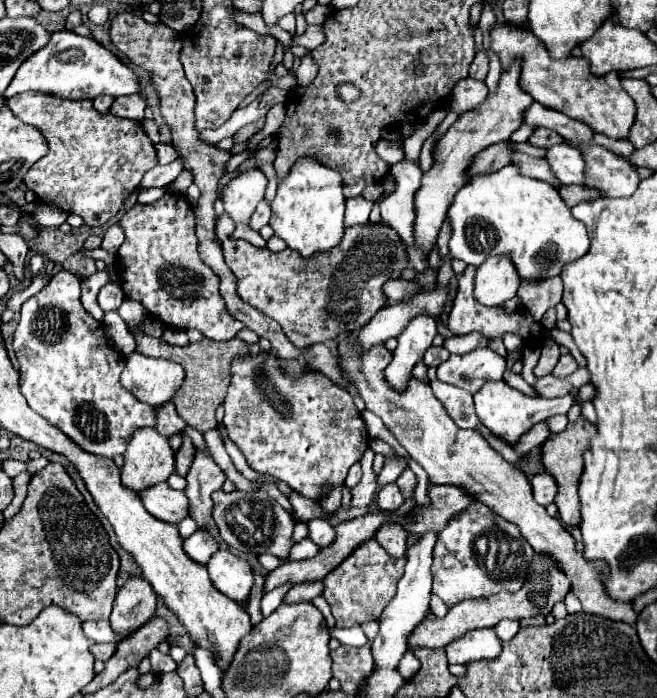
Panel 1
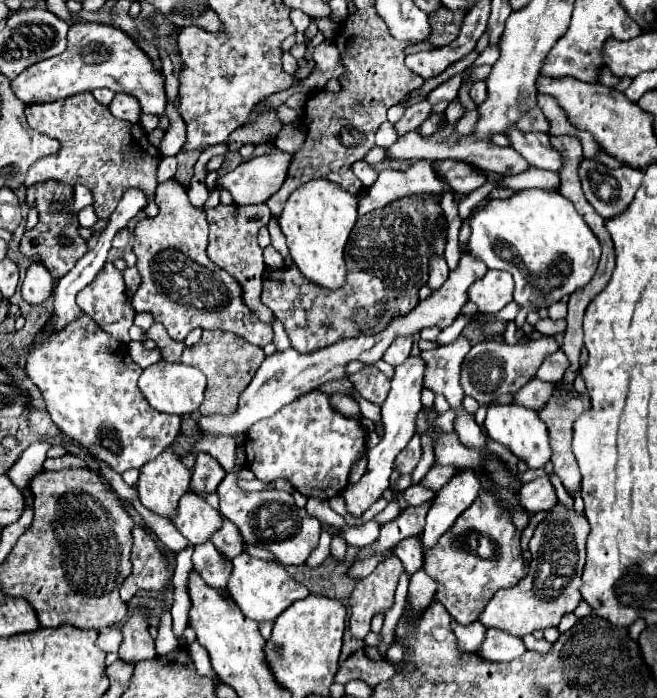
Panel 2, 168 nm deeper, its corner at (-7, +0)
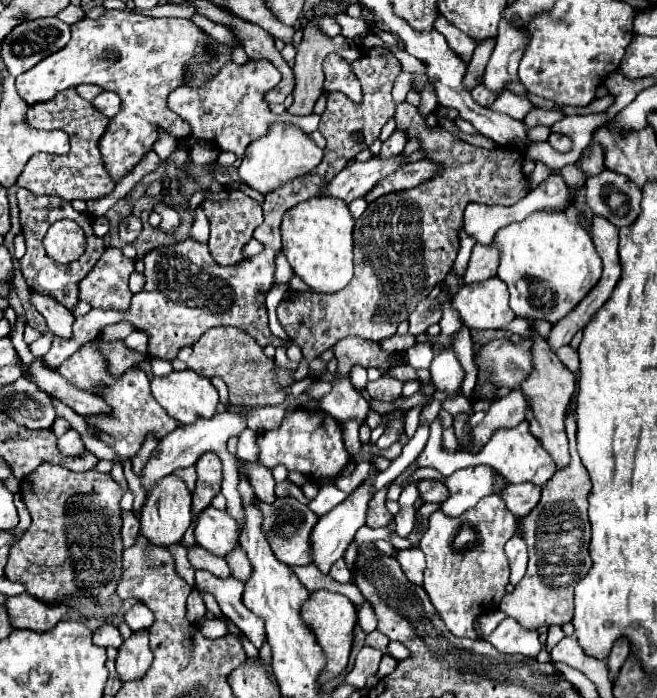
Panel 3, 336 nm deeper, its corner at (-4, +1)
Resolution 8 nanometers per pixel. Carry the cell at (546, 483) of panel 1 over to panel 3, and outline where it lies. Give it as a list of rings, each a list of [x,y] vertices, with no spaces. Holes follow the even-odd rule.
[[[509,483],[507,489],[503,489],[501,497],[513,515],[523,517],[539,503],[539,493],[541,493],[541,487],[535,487],[531,483],[523,483],[523,485]]]

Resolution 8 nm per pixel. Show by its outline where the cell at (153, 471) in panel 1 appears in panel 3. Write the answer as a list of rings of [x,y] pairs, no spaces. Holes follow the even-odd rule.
[[[167,475],[163,477],[149,493],[147,503],[141,511],[141,527],[139,527],[139,535],[147,539],[149,545],[153,547],[169,547],[175,545],[183,539],[183,533],[189,529],[193,519],[193,511],[191,511],[191,493],[187,489],[187,485],[175,477],[175,475]]]

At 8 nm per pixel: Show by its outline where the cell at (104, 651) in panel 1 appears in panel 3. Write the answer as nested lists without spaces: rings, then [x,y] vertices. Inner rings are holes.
[[[105,623],[101,625],[99,629],[93,631],[93,643],[99,645],[99,647],[119,647],[123,643],[121,635],[119,635],[119,629],[111,623]]]

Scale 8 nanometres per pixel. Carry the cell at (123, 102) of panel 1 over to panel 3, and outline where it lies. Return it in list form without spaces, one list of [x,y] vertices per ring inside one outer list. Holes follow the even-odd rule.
[[[103,91],[91,103],[95,105],[95,109],[99,109],[101,113],[105,113],[105,117],[109,117],[109,119],[115,117],[119,113],[119,109],[121,109],[121,99],[115,93],[111,93],[111,91]]]

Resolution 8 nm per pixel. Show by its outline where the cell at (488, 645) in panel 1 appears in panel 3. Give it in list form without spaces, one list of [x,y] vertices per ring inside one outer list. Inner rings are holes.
[[[513,617],[501,621],[499,627],[487,637],[487,641],[499,653],[519,653],[531,659],[535,659],[543,647],[543,643],[539,641],[539,633],[535,629],[523,629]]]

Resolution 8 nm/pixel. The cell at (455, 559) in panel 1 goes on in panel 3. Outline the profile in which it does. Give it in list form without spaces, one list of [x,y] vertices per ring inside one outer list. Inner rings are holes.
[[[499,495],[481,499],[459,517],[447,517],[439,511],[431,513],[429,527],[419,541],[419,549],[427,557],[423,587],[455,637],[479,639],[473,629],[475,621],[487,613],[487,609],[495,611],[499,607],[509,583],[509,561],[503,547],[515,535],[515,529],[517,519]]]

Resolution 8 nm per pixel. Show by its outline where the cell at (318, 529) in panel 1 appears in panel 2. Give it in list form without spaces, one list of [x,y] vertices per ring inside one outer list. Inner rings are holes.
[[[334,536],[332,538],[332,546],[330,546],[330,552],[332,552],[332,556],[334,558],[338,558],[338,560],[342,560],[344,558],[344,552],[346,552],[346,540],[342,538],[342,536]]]

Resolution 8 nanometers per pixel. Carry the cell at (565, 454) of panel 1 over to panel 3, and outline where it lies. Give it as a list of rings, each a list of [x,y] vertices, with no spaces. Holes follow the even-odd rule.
[[[527,319],[527,323],[529,323],[529,329],[531,329],[529,339],[531,339],[533,371],[527,377],[527,381],[523,381],[523,385],[521,385],[521,391],[527,397],[525,419],[529,423],[531,433],[541,441],[541,445],[555,459],[559,469],[563,469],[571,461],[571,457],[569,457],[569,441],[567,441],[567,433],[565,433],[565,415],[567,415],[571,395],[575,393],[575,375],[559,361],[557,353],[551,351],[549,343],[533,329],[535,319]]]

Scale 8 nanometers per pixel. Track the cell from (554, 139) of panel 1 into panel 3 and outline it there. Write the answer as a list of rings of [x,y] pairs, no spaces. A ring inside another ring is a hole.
[[[551,133],[549,135],[549,145],[553,147],[553,149],[557,149],[557,151],[561,151],[561,153],[567,153],[567,151],[571,151],[571,139],[567,137],[567,135],[563,135],[563,133]]]

